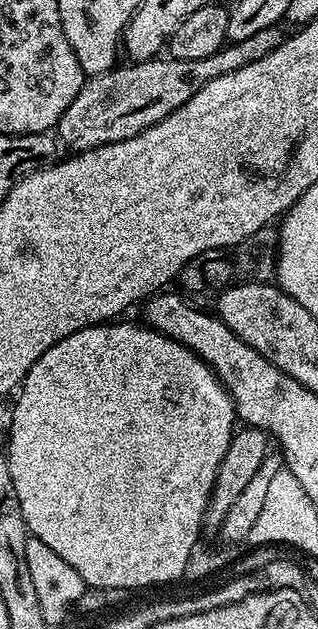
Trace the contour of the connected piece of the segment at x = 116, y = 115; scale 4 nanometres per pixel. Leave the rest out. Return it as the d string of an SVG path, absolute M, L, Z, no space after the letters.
M278 25L259 29L255 37L247 37L247 41L229 43L221 50L211 53L211 57L199 57L199 61L158 57L130 62L130 67L114 66L112 71L104 71L86 78L79 89L75 101L67 105L67 113L57 122L55 135L62 144L70 148L70 152L90 151L108 143L127 141L127 137L135 137L143 133L151 125L163 121L179 105L187 105L203 85L215 81L215 77L224 77L226 73L235 73L235 69L243 69L243 65L251 65L251 61L259 61L259 57L267 57L287 37L284 26Z

